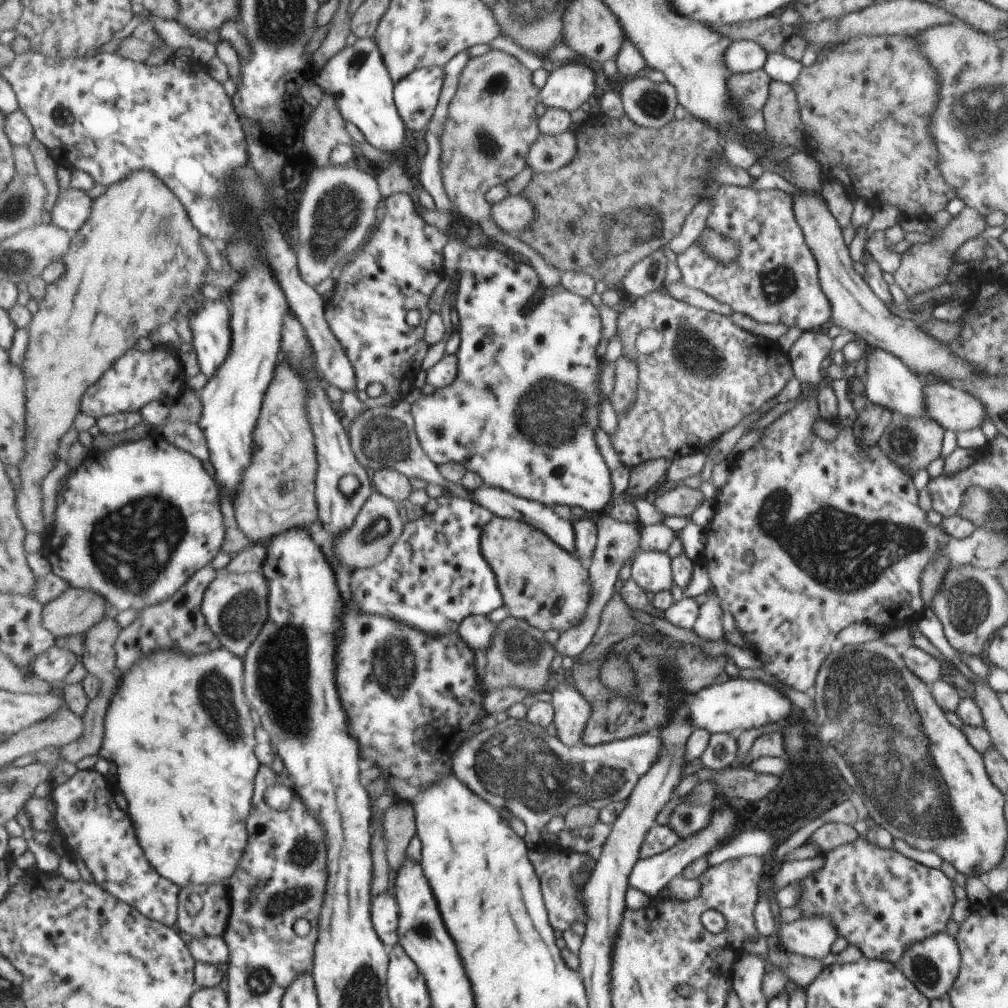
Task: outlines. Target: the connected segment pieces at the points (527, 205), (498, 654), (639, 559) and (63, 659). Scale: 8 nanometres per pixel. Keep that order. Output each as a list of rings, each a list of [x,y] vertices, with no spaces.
[[[507,196],[492,206],[494,222],[507,233],[513,235],[526,230],[536,220],[533,203],[521,196]]]
[[[511,615],[501,620],[496,628],[495,643],[487,652],[488,663],[483,679],[485,690],[514,687],[524,689],[532,696],[544,691],[550,676],[550,663],[556,655],[554,646],[546,642],[543,632]]]
[[[641,550],[633,556],[630,579],[648,595],[669,591],[673,585],[671,558],[667,553]]]
[[[54,645],[33,664],[33,672],[49,684],[64,682],[81,660],[75,652]]]

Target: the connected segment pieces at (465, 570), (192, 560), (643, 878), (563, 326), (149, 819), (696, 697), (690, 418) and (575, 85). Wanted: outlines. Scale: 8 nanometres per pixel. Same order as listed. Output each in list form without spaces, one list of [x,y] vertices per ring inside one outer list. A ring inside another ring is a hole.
[[[445,494],[431,499],[423,509],[424,515],[421,518],[406,522],[404,535],[400,537],[388,559],[378,566],[354,572],[346,594],[349,596],[347,601],[357,605],[365,613],[390,617],[397,623],[411,626],[427,635],[441,637],[459,632],[460,626],[469,616],[487,616],[504,606],[504,596],[496,573],[482,551],[483,532],[494,515],[472,499],[465,500]]]
[[[163,436],[158,440],[147,438],[147,440],[138,442],[121,443],[109,450],[105,450],[105,452],[91,454],[83,466],[79,466],[73,474],[69,474],[67,478],[60,480],[57,489],[55,514],[56,519],[51,529],[53,536],[48,538],[49,548],[51,548],[49,560],[51,560],[51,556],[55,556],[53,558],[53,566],[57,567],[53,569],[53,572],[67,580],[71,587],[86,589],[105,596],[109,600],[109,605],[114,606],[117,611],[129,609],[141,611],[171,599],[178,591],[181,591],[182,587],[185,587],[185,584],[189,583],[189,580],[197,572],[213,563],[218,552],[224,547],[227,531],[224,513],[222,512],[222,494],[216,478],[213,478],[205,470],[203,462],[199,458],[196,458],[192,453],[186,452],[184,449],[178,448],[175,444],[169,443]]]
[[[727,806],[719,808],[710,814],[708,824],[701,827],[697,833],[691,834],[679,842],[668,851],[651,856],[647,859],[638,859],[631,875],[628,877],[628,887],[633,888],[641,894],[642,898],[655,897],[664,890],[666,885],[675,877],[680,875],[684,869],[690,866],[696,859],[702,858],[710,851],[717,851],[717,847],[732,832],[736,824],[733,810]]]
[[[457,238],[450,239],[444,251],[444,268],[446,274],[452,278],[458,276],[459,291],[457,294],[457,310],[461,344],[458,357],[458,376],[456,380],[447,387],[436,390],[432,396],[421,398],[412,404],[413,419],[416,423],[416,432],[420,439],[424,452],[437,465],[447,462],[462,463],[464,467],[481,477],[484,484],[498,487],[499,489],[511,492],[515,496],[527,498],[529,501],[536,501],[552,508],[554,505],[581,508],[585,512],[597,512],[602,514],[605,504],[611,498],[612,478],[609,478],[608,466],[603,462],[604,458],[599,452],[599,446],[595,442],[595,432],[599,428],[599,408],[597,403],[603,394],[598,388],[597,358],[595,358],[595,346],[601,338],[601,324],[599,314],[593,308],[588,299],[571,294],[560,285],[548,287],[543,290],[543,296],[537,304],[529,308],[529,301],[533,298],[534,292],[540,289],[540,280],[529,264],[518,260],[516,255],[509,251],[497,250],[497,248],[467,248],[464,242]]]
[[[227,648],[210,651],[206,654],[188,655],[176,649],[162,649],[154,651],[135,662],[131,669],[121,677],[117,695],[113,698],[108,714],[106,715],[106,732],[104,744],[99,757],[114,763],[118,768],[118,781],[120,790],[127,798],[129,804],[129,815],[133,818],[136,826],[137,838],[148,857],[149,864],[153,866],[167,880],[177,884],[181,889],[189,887],[189,884],[219,884],[227,882],[233,872],[241,864],[245,856],[246,848],[249,846],[250,837],[248,832],[248,821],[252,813],[252,801],[256,789],[256,777],[260,772],[261,764],[256,754],[256,747],[263,740],[262,731],[257,728],[249,704],[245,702],[244,692],[244,662],[245,659],[234,654]],[[211,712],[237,712],[231,718],[231,734],[225,730],[219,720]]]
[[[728,679],[723,683],[714,682],[693,694],[687,702],[687,722],[693,729],[704,729],[712,733],[729,733],[735,735],[739,731],[765,728],[767,725],[784,722],[793,705],[782,690],[759,680]]]
[[[660,290],[626,304],[625,310],[617,318],[615,334],[621,342],[621,355],[633,361],[639,370],[635,402],[628,411],[616,414],[616,430],[609,436],[618,460],[627,468],[649,460],[664,459],[671,462],[677,457],[701,453],[712,441],[742,422],[743,418],[755,413],[763,402],[771,400],[789,378],[794,378],[788,356],[785,356],[783,368],[783,354],[777,350],[776,342],[769,342],[767,364],[767,339],[763,340],[761,336],[735,326],[729,317],[685,305],[668,295],[660,294]],[[639,334],[643,334],[643,338],[645,334],[651,338],[661,334],[657,352],[637,352],[634,342]]]
[[[570,60],[548,74],[540,100],[546,108],[556,107],[571,113],[593,97],[597,89],[592,70]]]

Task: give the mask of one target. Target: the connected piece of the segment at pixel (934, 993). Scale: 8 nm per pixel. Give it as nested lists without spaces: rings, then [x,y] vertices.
[[[945,933],[932,935],[928,939],[914,943],[904,951],[898,965],[900,972],[916,986],[925,999],[936,1000],[947,996],[952,983],[957,979],[960,966],[960,953],[958,945],[953,938]]]

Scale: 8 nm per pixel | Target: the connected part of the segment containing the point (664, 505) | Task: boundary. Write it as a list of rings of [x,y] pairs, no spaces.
[[[677,484],[662,496],[650,497],[650,500],[667,519],[673,519],[675,517],[689,518],[704,499],[699,489]]]

